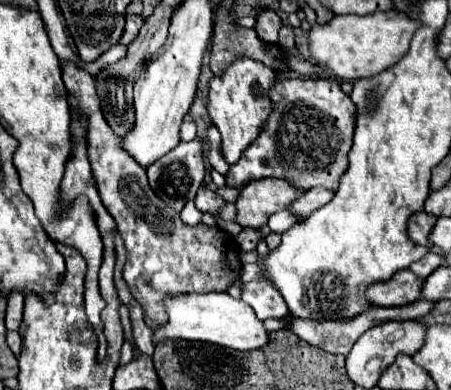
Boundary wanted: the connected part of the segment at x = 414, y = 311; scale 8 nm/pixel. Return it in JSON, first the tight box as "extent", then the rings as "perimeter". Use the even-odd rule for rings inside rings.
{"extent":[290,301,434,355],"perimeter":[[[414,301],[410,305],[404,305],[404,307],[372,307],[370,311],[350,319],[350,321],[312,321],[312,319],[292,319],[292,325],[290,325],[290,331],[294,331],[298,337],[302,337],[306,343],[314,345],[314,347],[320,347],[322,351],[326,353],[340,353],[340,355],[348,355],[352,345],[356,343],[356,339],[368,331],[372,325],[382,325],[382,323],[388,323],[388,321],[404,321],[404,319],[418,319],[418,317],[424,317],[426,313],[430,313],[434,307],[432,301]]]}

